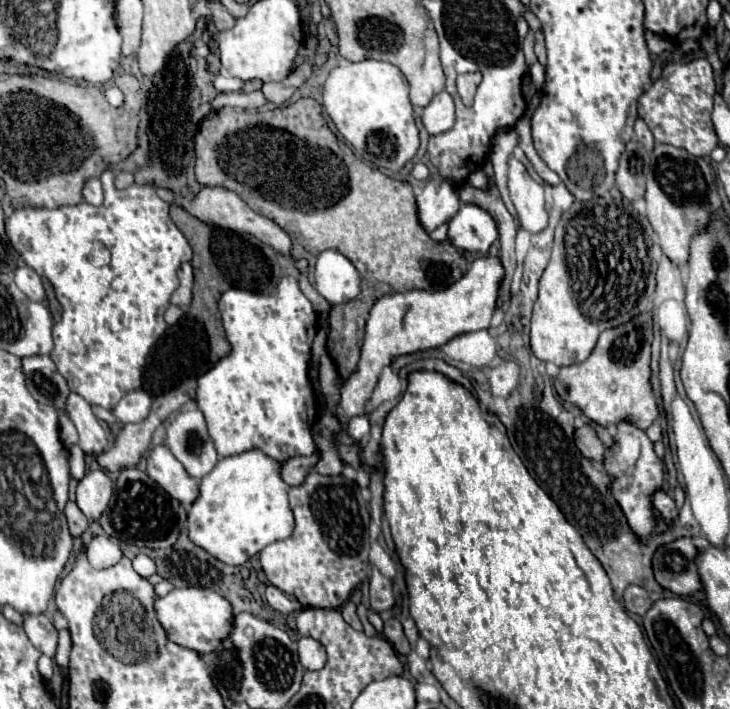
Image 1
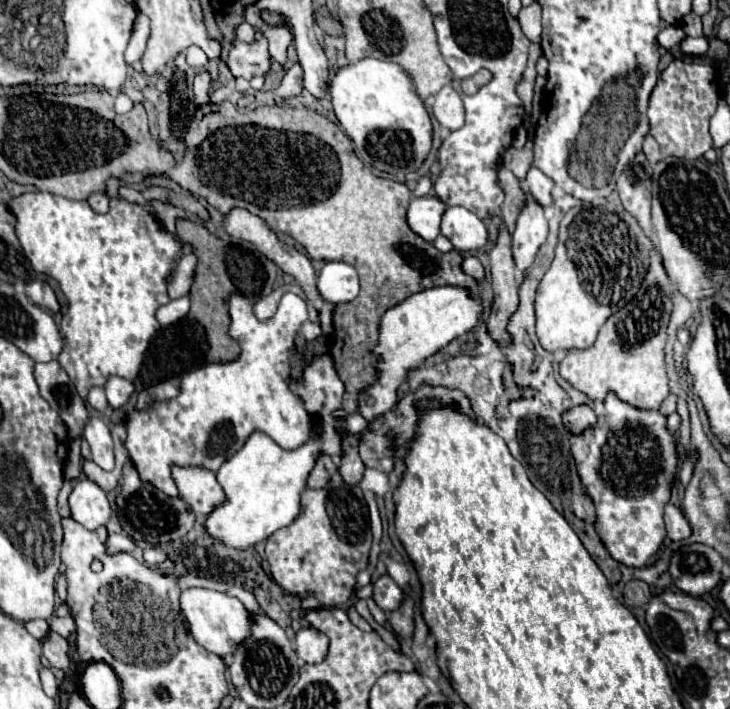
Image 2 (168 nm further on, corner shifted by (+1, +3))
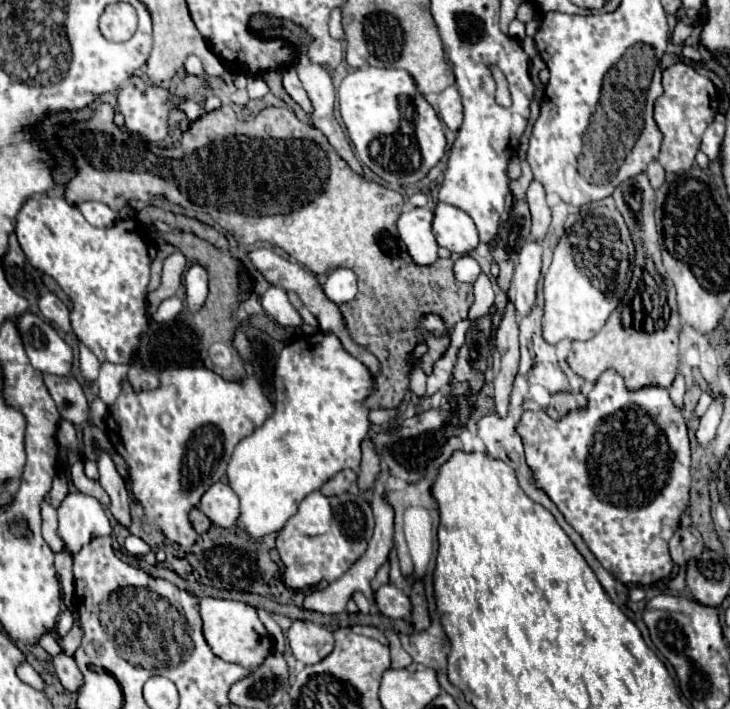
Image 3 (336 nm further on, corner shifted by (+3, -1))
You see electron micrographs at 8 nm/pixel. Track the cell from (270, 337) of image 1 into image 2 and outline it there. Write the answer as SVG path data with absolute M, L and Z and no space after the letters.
M234 293L229 298L229 316L229 335L241 347L239 359L185 373L179 385L181 393L175 399L153 403L143 411L135 409L127 417L125 447L141 481L155 485L169 497L179 497L179 489L171 479L173 465L195 465L215 473L253 431L267 433L283 449L297 449L309 439L309 413L305 413L301 399L291 393L287 383L291 375L289 351L301 323L307 321L305 301L295 293L285 293L275 317L259 321L251 301Z

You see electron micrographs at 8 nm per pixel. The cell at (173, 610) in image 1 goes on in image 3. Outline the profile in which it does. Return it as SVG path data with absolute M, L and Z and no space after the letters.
M199 597L199 613L203 619L203 635L211 651L221 657L223 661L243 665L247 669L263 663L265 655L271 651L273 643L257 617L255 607L249 607L241 601L229 599L215 599L215 597Z

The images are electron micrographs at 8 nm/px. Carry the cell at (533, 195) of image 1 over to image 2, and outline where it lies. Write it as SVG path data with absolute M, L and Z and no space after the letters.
M533 199L525 203L525 209L521 209L521 215L517 219L517 229L513 233L511 251L515 257L515 265L521 271L523 277L525 271L533 265L535 255L539 247L547 239L547 219L543 215L541 205L537 205Z

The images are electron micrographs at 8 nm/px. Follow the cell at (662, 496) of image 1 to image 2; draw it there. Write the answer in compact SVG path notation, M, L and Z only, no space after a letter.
M671 503L665 507L665 525L667 525L667 535L673 541L681 541L691 535L691 527L689 527L687 519L683 517L681 509L677 509Z

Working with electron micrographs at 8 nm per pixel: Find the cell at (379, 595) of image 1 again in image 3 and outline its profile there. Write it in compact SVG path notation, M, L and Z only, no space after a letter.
M385 583L375 591L375 603L379 611L389 619L403 619L411 613L409 597L391 583Z

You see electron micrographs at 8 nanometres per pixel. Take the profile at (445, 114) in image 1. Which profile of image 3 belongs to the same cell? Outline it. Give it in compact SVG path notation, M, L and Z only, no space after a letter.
M447 87L445 91L441 91L437 107L439 107L439 115L441 115L443 123L451 131L457 131L463 121L463 105L461 105L461 95L459 95L457 87Z

